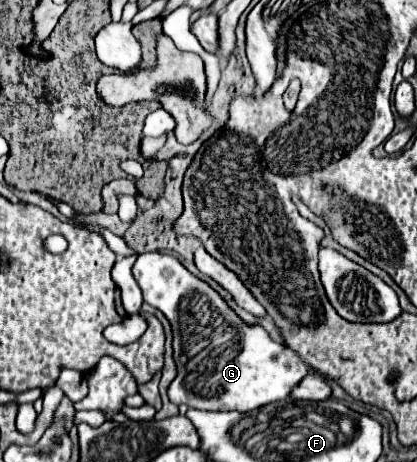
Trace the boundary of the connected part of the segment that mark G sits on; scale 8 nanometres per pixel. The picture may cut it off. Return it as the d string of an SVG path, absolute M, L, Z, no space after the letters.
M159 251L143 253L133 265L133 277L143 291L143 299L157 307L171 323L173 329L173 359L177 363L177 377L169 387L169 399L175 405L185 403L187 407L201 411L253 411L267 403L287 399L291 389L309 373L309 367L289 347L275 343L261 325L245 325L227 303L201 279L193 277L173 255Z

